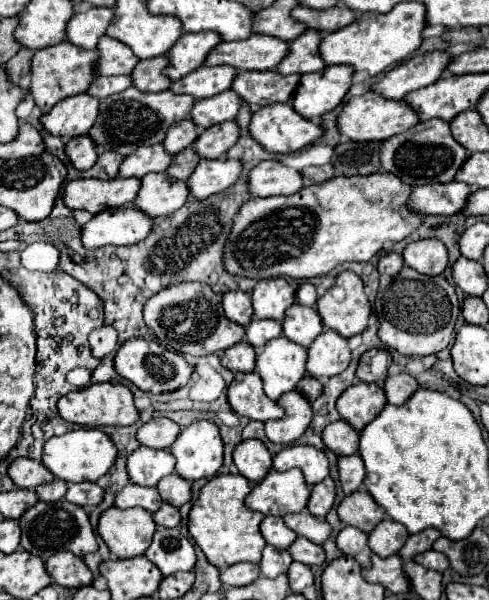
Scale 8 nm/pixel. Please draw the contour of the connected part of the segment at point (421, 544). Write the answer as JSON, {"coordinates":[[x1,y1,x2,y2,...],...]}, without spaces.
{"coordinates":[[427,528,427,530,419,532,419,534,413,534,413,536,407,538,405,546,399,550,399,556,401,556,403,560,411,560,415,554,431,550,433,542,435,542,439,536,441,536,441,532,435,530,435,528]]}

